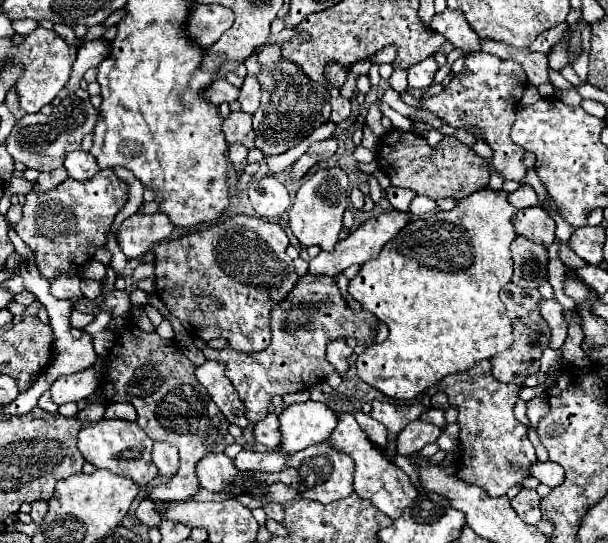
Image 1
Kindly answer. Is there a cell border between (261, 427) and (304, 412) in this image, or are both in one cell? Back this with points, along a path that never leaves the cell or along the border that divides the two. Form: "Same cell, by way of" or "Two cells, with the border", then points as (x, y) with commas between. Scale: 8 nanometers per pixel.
Two cells, with the border (276, 450), (276, 448), (279, 447), (279, 445), (281, 444), (282, 439), (278, 416)

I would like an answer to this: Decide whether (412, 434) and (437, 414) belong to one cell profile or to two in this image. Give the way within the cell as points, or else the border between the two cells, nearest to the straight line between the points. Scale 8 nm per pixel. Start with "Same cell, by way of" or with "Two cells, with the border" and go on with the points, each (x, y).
Two cells, with the border (420, 420), (436, 425), (438, 428), (441, 428), (442, 430)

